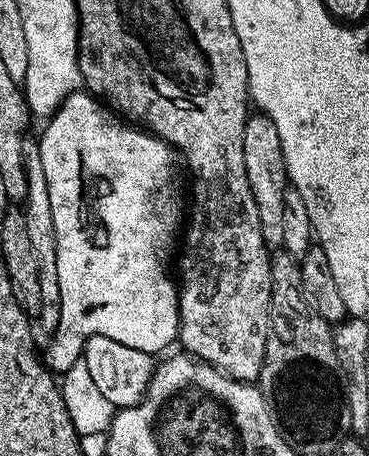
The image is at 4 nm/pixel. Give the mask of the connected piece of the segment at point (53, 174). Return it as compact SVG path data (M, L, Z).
M74 92L65 99L64 102L60 103L56 107L57 115L49 122L49 127L41 134L41 147L39 147L39 153L41 155L41 163L43 164L43 176L47 176L47 192L51 196L51 216L53 217L53 225L55 227L55 237L57 239L57 279L59 280L59 300L61 301L61 311L59 312L59 324L57 329L52 331L51 337L53 338L49 342L49 347L43 350L43 361L50 370L53 371L54 375L64 376L72 365L77 360L83 357L85 352L85 341L91 336L107 336L107 340L119 340L119 344L127 344L127 348L139 348L139 352L147 352L154 356L160 355L160 350L165 350L169 345L176 343L179 338L179 331L181 329L181 321L179 320L179 308L177 307L177 295L179 293L178 287L169 279L169 266L165 261L169 258L169 245L173 242L173 237L178 234L183 226L183 210L181 214L181 198L177 195L177 182L173 179L173 157L175 158L175 151L168 142L164 142L162 138L158 138L141 128L134 128L132 125L126 124L108 105L102 104L94 95L88 92Z

